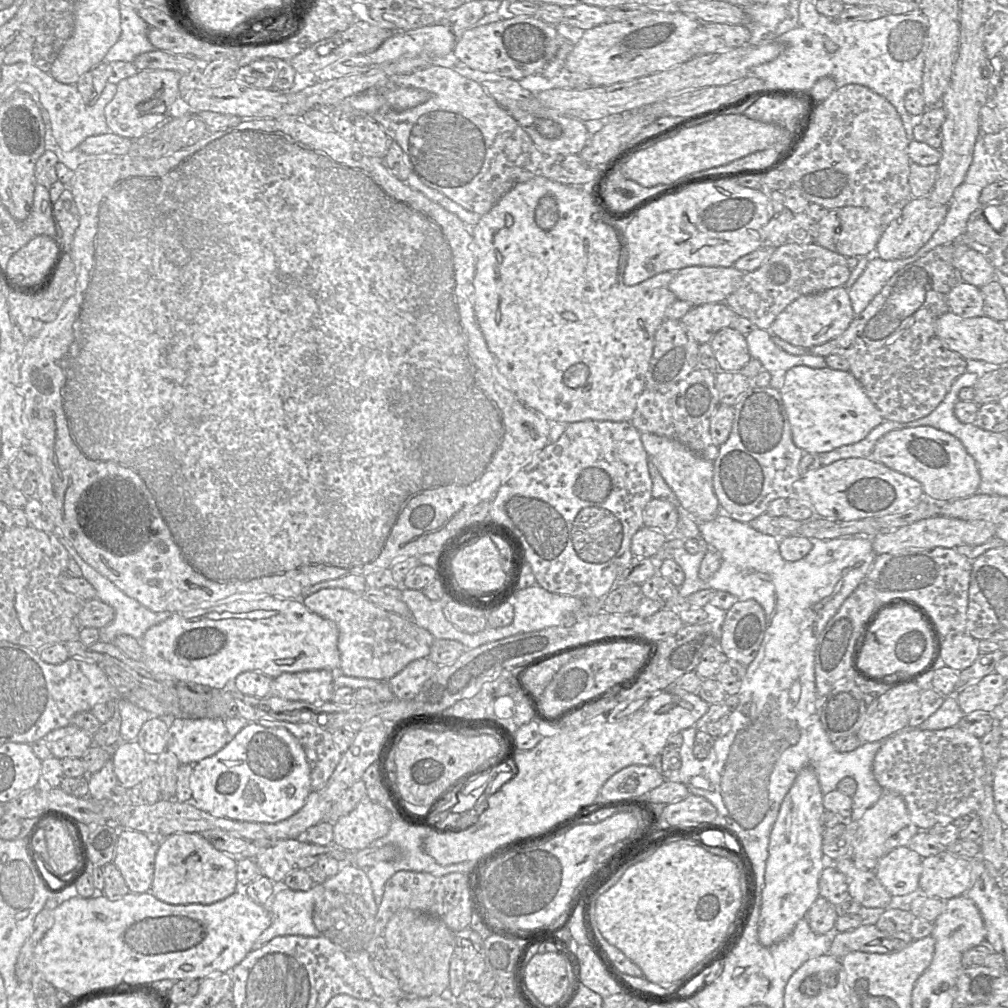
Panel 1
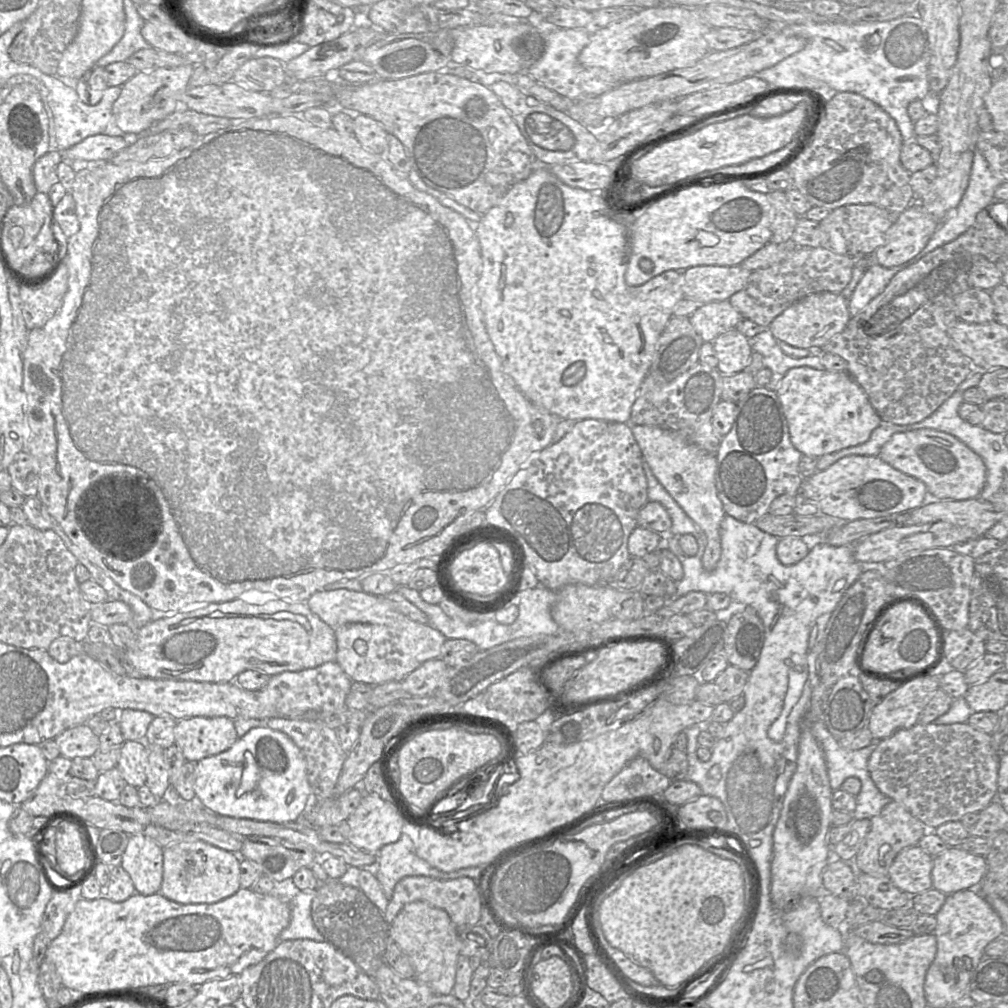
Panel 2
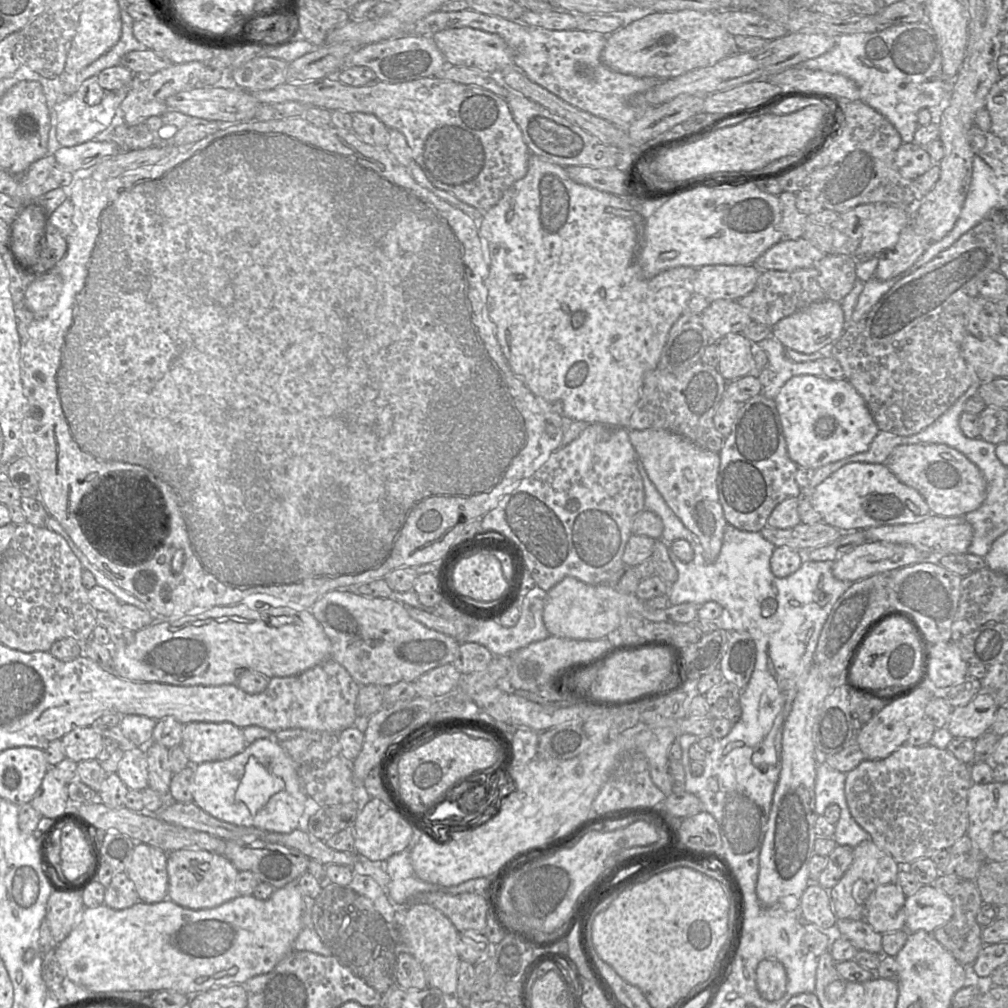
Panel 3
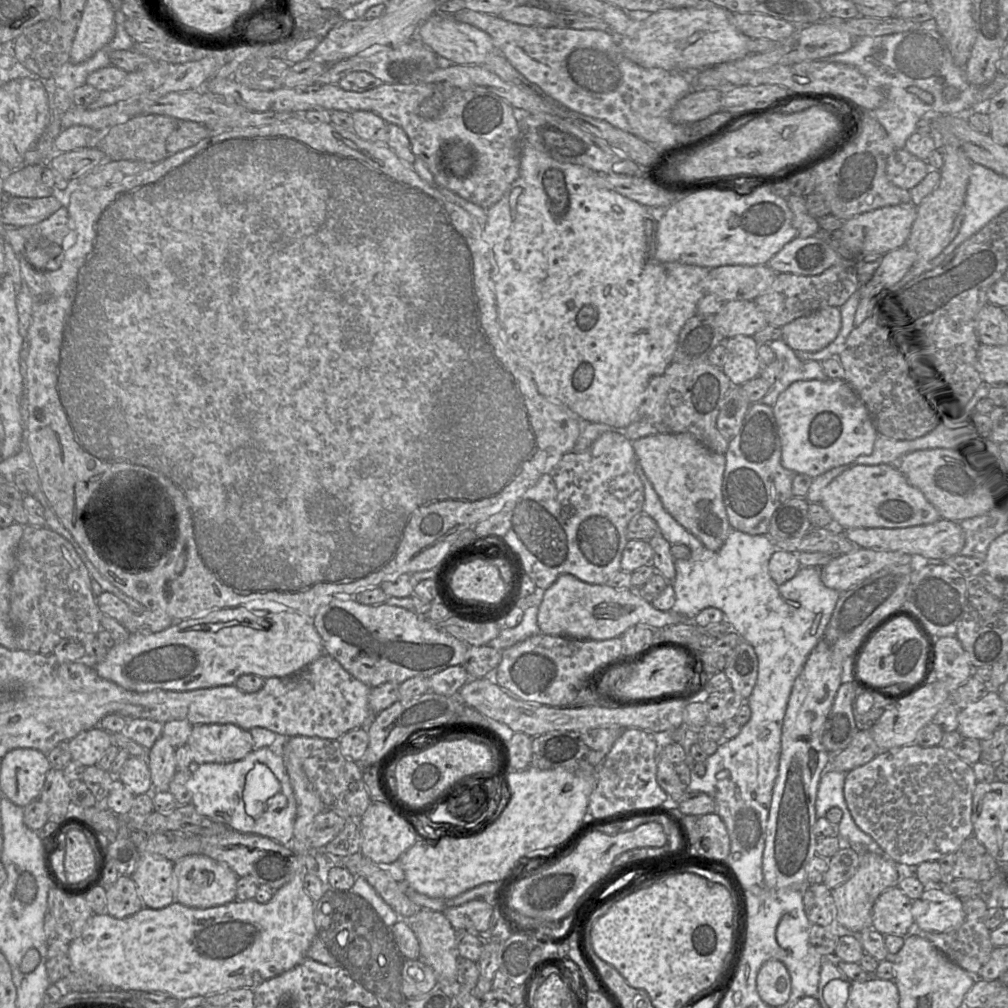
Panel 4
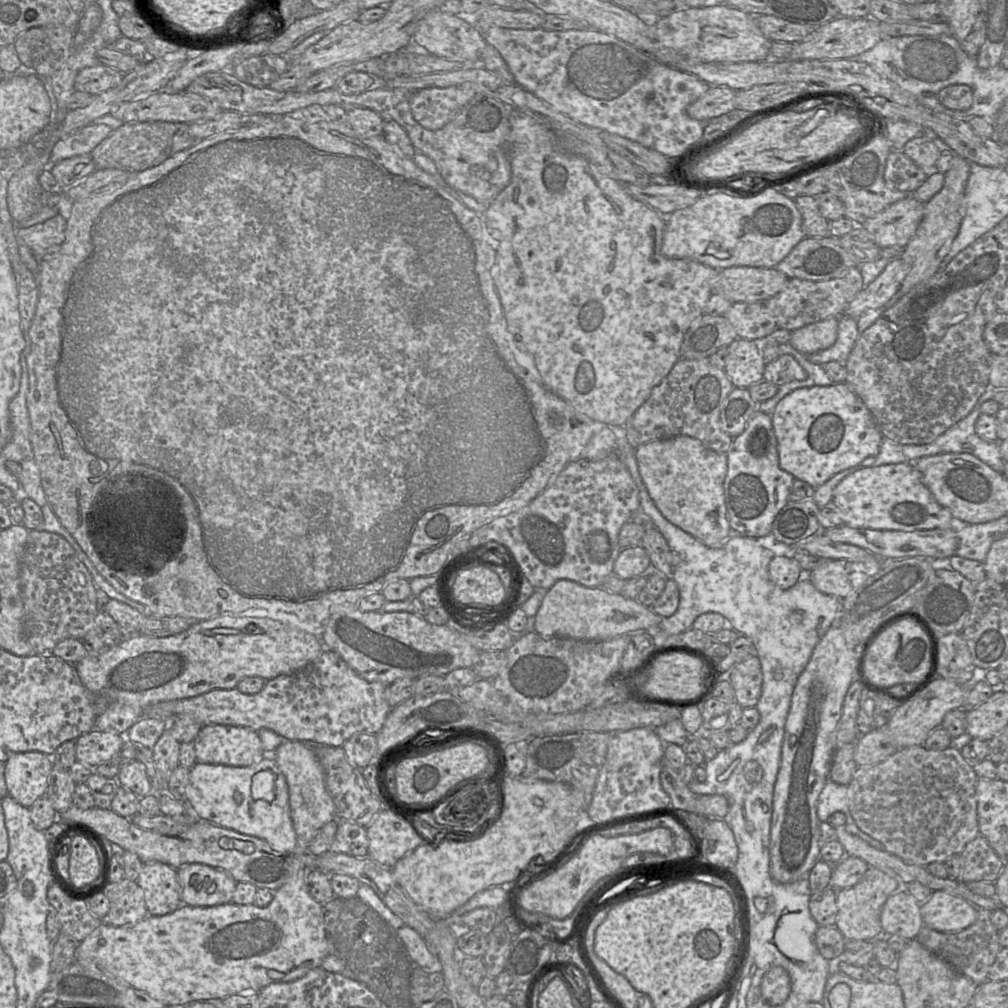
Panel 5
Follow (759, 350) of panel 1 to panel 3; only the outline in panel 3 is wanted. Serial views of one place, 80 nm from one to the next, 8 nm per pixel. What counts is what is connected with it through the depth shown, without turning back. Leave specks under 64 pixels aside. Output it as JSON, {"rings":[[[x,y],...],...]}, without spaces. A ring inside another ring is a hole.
{"rings":[[[767,337],[755,343],[760,346],[767,354],[768,366],[776,373],[773,381],[763,387],[765,397],[775,399],[783,385],[793,376],[814,375],[824,376],[821,367],[821,359],[829,354],[827,351],[820,351],[812,354],[804,354],[791,349],[786,349],[774,337]]]}

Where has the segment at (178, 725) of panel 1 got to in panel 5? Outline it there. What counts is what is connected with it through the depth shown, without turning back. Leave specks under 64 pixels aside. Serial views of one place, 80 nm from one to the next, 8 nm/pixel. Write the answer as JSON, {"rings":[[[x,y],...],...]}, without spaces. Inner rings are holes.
{"rings":[[[205,725],[193,743],[197,763],[247,767],[264,758],[258,733],[246,727]]]}

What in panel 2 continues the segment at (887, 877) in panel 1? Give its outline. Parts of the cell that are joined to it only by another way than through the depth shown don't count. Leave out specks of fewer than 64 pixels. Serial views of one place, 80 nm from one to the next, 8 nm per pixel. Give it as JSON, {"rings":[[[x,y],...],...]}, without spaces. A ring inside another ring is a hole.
{"rings":[[[918,845],[903,849],[891,864],[888,877],[901,891],[916,895],[932,888],[933,856]]]}

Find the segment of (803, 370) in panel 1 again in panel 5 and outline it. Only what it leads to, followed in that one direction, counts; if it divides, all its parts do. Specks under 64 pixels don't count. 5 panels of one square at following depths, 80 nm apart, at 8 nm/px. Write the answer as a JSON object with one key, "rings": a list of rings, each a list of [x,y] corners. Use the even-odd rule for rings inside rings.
{"rings":[[[845,382],[796,389],[777,403],[771,417],[780,468],[813,488],[819,487],[838,472],[876,456],[883,438],[870,411]]]}

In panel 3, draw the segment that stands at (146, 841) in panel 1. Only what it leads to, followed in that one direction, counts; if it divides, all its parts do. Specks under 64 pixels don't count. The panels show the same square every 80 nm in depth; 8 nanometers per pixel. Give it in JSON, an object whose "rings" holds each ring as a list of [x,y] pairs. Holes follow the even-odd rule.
{"rings":[[[136,842],[126,873],[134,883],[141,902],[154,904],[167,898],[166,852],[154,846]]]}

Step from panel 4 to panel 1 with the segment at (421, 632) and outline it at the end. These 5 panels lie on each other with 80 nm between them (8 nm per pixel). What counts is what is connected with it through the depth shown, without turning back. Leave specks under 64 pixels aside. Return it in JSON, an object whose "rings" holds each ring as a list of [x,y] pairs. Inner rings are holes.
{"rings":[[[321,589],[302,599],[302,602],[310,611],[333,621],[337,626],[340,653],[339,671],[346,676],[388,681],[410,662],[427,657],[435,640],[428,630],[417,625],[411,618],[387,611],[367,601],[359,593],[348,589]]]}

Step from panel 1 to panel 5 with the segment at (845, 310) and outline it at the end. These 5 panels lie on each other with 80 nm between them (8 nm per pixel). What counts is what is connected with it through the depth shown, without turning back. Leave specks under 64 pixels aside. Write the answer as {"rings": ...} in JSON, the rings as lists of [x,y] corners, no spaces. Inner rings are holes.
{"rings":[[[830,317],[791,332],[789,344],[804,355],[831,347],[838,333],[839,317]]]}

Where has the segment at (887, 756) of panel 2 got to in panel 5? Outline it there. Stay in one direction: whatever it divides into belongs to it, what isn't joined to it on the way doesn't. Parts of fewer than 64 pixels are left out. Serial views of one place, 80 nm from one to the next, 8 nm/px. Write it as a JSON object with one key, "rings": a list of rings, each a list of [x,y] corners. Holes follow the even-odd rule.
{"rings":[[[922,745],[904,747],[883,762],[872,766],[858,767],[847,786],[848,807],[852,818],[859,829],[881,842],[885,846],[886,852],[896,855],[909,864],[926,867],[933,862],[944,863],[950,856],[960,854],[965,846],[979,835],[976,781],[977,775],[973,766],[963,758],[959,750],[950,747],[943,750],[927,750]]]}

